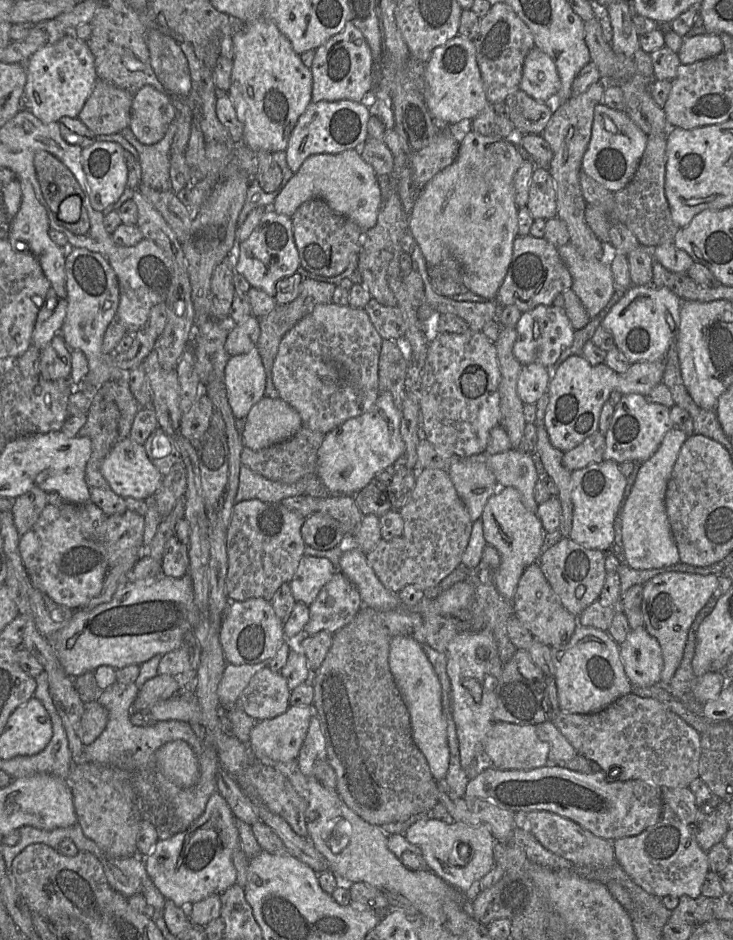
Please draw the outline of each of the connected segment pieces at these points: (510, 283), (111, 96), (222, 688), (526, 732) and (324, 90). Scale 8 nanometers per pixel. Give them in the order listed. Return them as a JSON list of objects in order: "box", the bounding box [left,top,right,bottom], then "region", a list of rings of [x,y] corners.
[{"box":[496,235,571,312],"region":[[[518,235],[514,239],[511,262],[496,301],[502,306],[515,305],[521,312],[525,312],[539,304],[553,305],[554,298],[571,287],[571,273],[554,245],[544,237]]]},{"box":[78,78,134,135],"region":[[[97,78],[93,92],[78,117],[95,135],[120,133],[124,128],[130,126],[134,95],[127,90]]]},{"box":[217,660,269,707],"region":[[[269,660],[257,664],[227,664],[217,689],[220,707],[234,707],[252,676],[268,664]]]},{"box":[485,721,549,770],"region":[[[496,721],[487,734],[485,751],[490,758],[490,767],[499,770],[529,770],[547,765],[549,746],[538,737],[536,725]]]},{"box":[311,21,373,102],"region":[[[347,21],[344,29],[315,51],[312,66],[311,102],[351,100],[360,102],[373,88],[373,59],[362,32]]]}]

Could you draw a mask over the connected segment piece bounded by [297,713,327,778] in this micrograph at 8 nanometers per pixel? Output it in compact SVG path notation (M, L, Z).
M313 713L297 763L302 774L316 778L315 769L322 761L327 761L326 739L321 728L320 719L316 713Z

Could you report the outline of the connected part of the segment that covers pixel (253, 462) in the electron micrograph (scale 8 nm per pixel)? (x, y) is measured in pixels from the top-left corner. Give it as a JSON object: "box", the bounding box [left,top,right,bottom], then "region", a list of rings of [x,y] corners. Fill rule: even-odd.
{"box":[241,425,326,484],"region":[[[303,425],[291,438],[273,444],[267,448],[252,450],[243,446],[241,462],[252,471],[261,474],[267,479],[285,484],[293,484],[308,474],[316,473],[318,451],[325,435],[326,434],[322,432],[311,430]]]}

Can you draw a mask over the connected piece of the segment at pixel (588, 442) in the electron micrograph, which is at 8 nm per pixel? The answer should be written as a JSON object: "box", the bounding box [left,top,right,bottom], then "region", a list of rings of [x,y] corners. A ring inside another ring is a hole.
{"box":[563,431,605,471],"region":[[[596,431],[575,448],[564,452],[563,463],[567,469],[575,471],[593,463],[601,462],[605,447],[605,435]]]}

